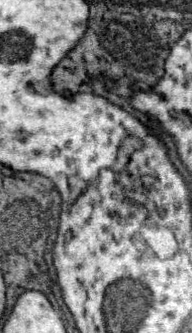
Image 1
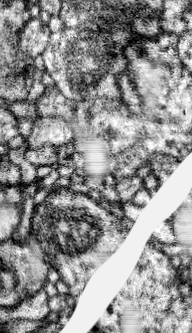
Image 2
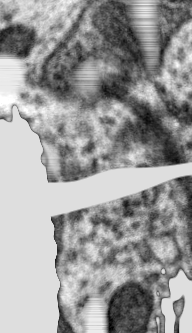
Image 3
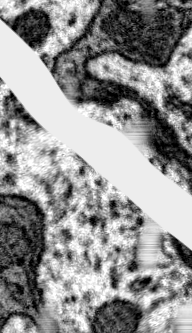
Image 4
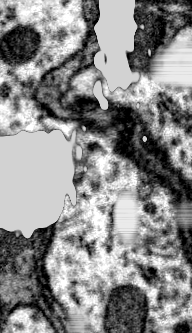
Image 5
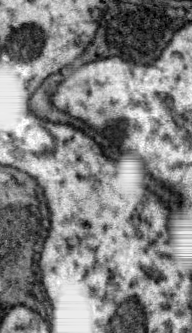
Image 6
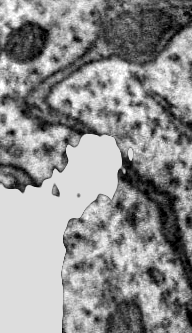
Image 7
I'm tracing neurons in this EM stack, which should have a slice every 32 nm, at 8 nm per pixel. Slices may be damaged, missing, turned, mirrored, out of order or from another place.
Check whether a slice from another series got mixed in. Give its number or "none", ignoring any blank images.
2

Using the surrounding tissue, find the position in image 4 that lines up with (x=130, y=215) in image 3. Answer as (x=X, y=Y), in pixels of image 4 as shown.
(x=117, y=217)

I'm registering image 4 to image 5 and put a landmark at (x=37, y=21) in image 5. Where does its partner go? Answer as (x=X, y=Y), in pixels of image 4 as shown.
(x=49, y=3)

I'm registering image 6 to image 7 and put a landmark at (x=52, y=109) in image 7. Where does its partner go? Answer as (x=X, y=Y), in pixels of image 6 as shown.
(x=51, y=110)

